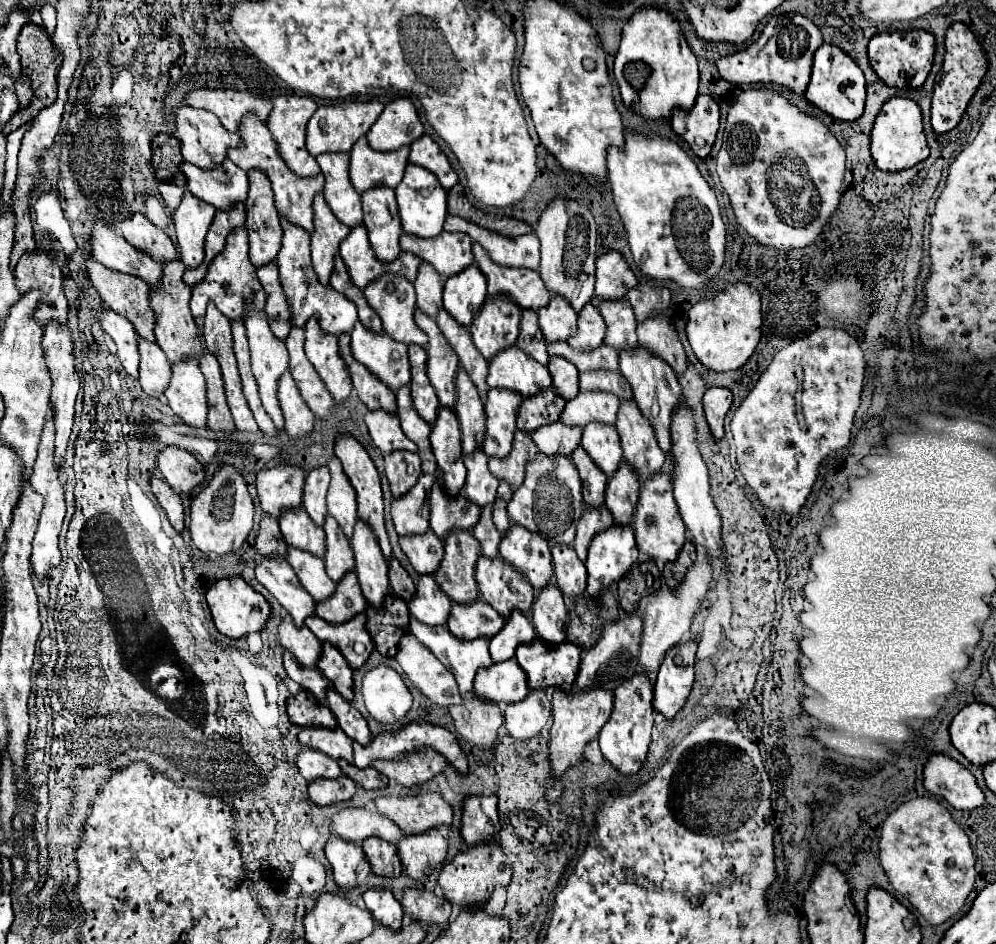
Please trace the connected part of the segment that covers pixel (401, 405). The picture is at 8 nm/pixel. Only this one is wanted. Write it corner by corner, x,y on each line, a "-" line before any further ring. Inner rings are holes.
401,387
397,391
397,415
401,421
403,433
419,447
423,473
437,473
437,463
431,453
431,441
429,441
431,427
417,415
409,395
409,387

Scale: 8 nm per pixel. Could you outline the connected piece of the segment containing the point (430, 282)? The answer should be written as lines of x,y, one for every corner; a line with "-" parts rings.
421,263
413,285
417,291
417,309
427,317
437,319
437,313
443,307
443,279
433,271
433,267
429,267
429,263

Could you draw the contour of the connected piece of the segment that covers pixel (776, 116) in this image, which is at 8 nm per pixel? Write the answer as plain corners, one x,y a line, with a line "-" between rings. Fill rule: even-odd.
745,89
727,113
723,145
717,155
717,175
729,195
737,223
757,243
777,251
791,251
815,243
839,207
845,151
821,121
793,107
779,93
771,89

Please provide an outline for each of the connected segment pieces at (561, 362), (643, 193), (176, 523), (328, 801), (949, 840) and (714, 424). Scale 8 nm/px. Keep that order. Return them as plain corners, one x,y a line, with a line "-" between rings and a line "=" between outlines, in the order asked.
551,357
547,369
553,375
553,385
555,385
557,393
565,401
575,399
577,393
579,393
579,383
577,383
579,371
577,371
577,367
563,357
=
625,133
623,149
609,147
607,169
613,201
627,231
633,261
639,265
641,273
655,281
673,281
683,289
699,289
711,283
725,263
727,231
719,211
719,201
693,159
689,159
687,153
669,139
=
153,477
151,481
151,489
153,489
153,495
157,497
159,505
165,509
171,525
175,527
175,531
183,531
183,517
185,517
185,511
183,511
183,503
181,503
181,497
161,479
=
341,775
337,779
319,779
309,783
309,799
319,805
333,805
339,801
349,801
355,795
357,785
353,783
353,779
=
917,797
899,805
883,823
879,849
889,883
929,925
941,925
961,911
975,881
973,851
965,831
939,801
=
713,387
707,389
703,395
703,409
705,409
705,417
709,423
709,429
713,433
715,439
723,437
723,419
731,407
731,391
725,387

